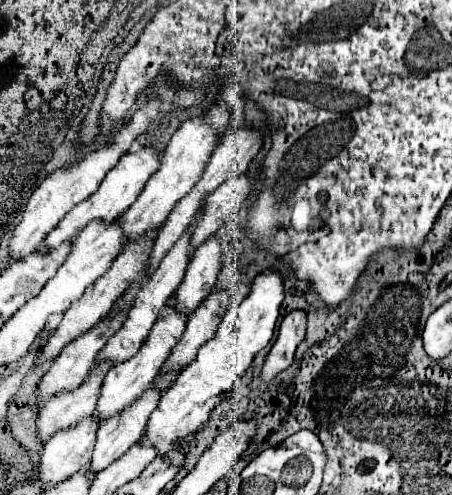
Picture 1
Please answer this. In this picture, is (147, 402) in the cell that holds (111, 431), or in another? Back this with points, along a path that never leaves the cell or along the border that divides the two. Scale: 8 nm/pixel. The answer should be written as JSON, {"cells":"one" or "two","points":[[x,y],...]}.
{"cells":"one","points":[[114,433]]}

